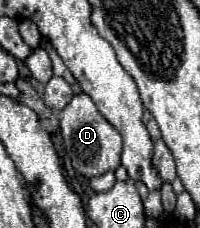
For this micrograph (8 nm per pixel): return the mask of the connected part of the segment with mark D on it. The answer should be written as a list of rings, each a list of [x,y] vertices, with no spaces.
[[[78,94],[70,104],[60,112],[60,130],[64,138],[64,148],[72,160],[72,166],[78,174],[86,178],[100,176],[104,172],[114,172],[120,166],[122,154],[122,136],[118,130],[96,110],[94,102],[86,94]]]

